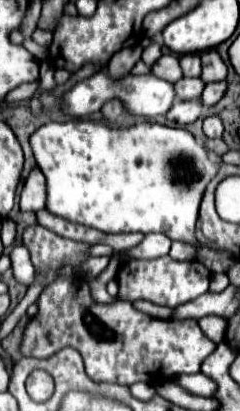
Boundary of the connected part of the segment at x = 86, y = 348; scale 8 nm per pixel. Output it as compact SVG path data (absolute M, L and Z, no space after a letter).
M57 278L41 292L37 300L39 312L27 322L21 340L21 356L25 358L51 358L55 352L63 348L75 348L83 362L85 372L95 382L115 382L131 386L135 382L145 382L151 386L159 386L171 382L181 374L197 374L201 362L215 350L215 342L209 340L195 320L161 320L147 316L131 306L127 300L119 300L113 304L99 304L93 300L89 284L85 280L73 278Z

